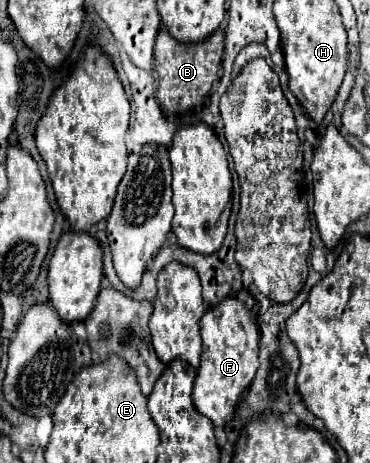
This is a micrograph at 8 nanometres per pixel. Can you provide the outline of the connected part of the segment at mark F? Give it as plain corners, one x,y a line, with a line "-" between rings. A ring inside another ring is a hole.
227,296
221,304
215,304
213,308
209,308
201,318
201,338
203,338
203,352
201,352
197,378
193,384
193,406
203,416
211,418
215,426
225,426
231,422
235,414
235,406
241,392
251,384
259,368
259,328
251,316
251,310
239,298

